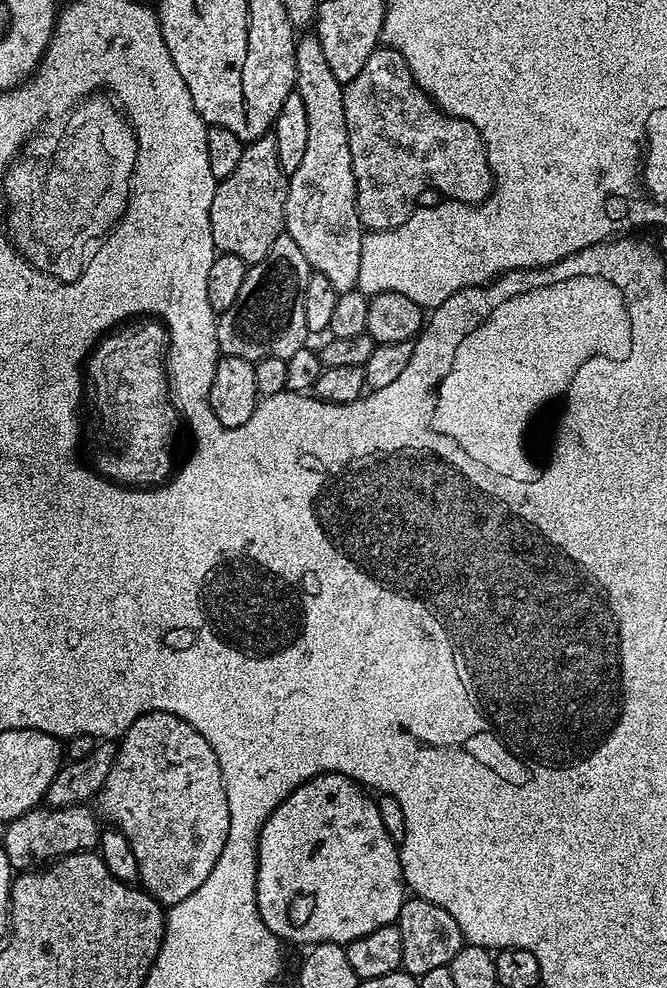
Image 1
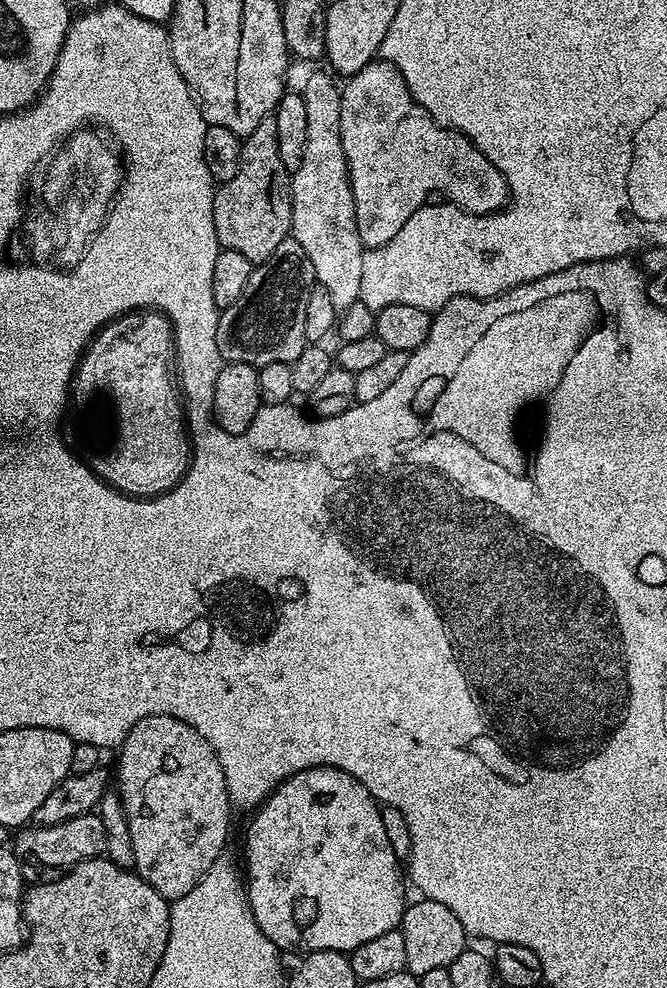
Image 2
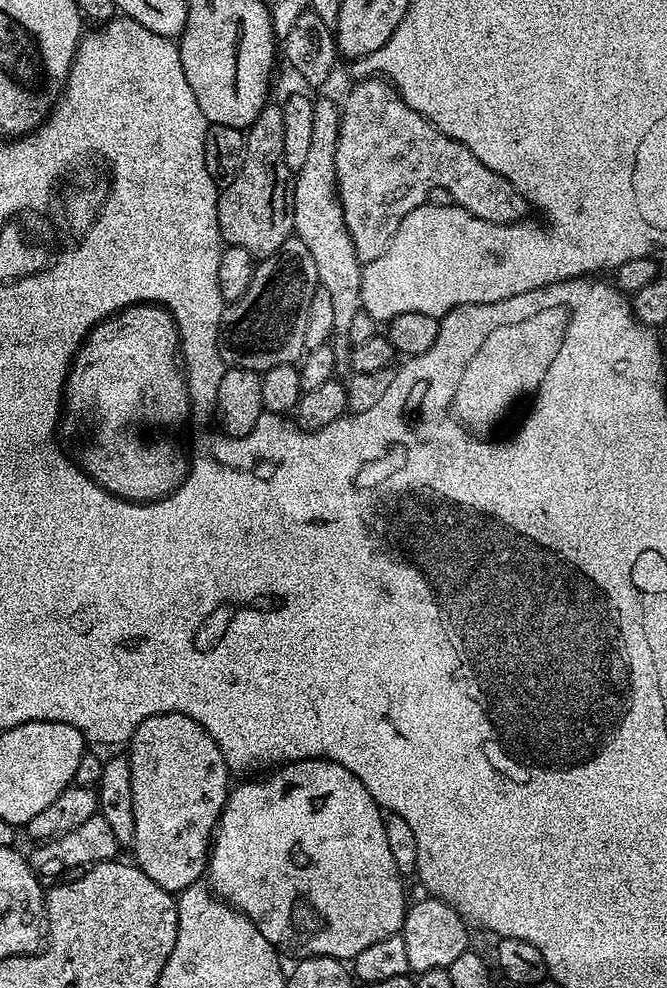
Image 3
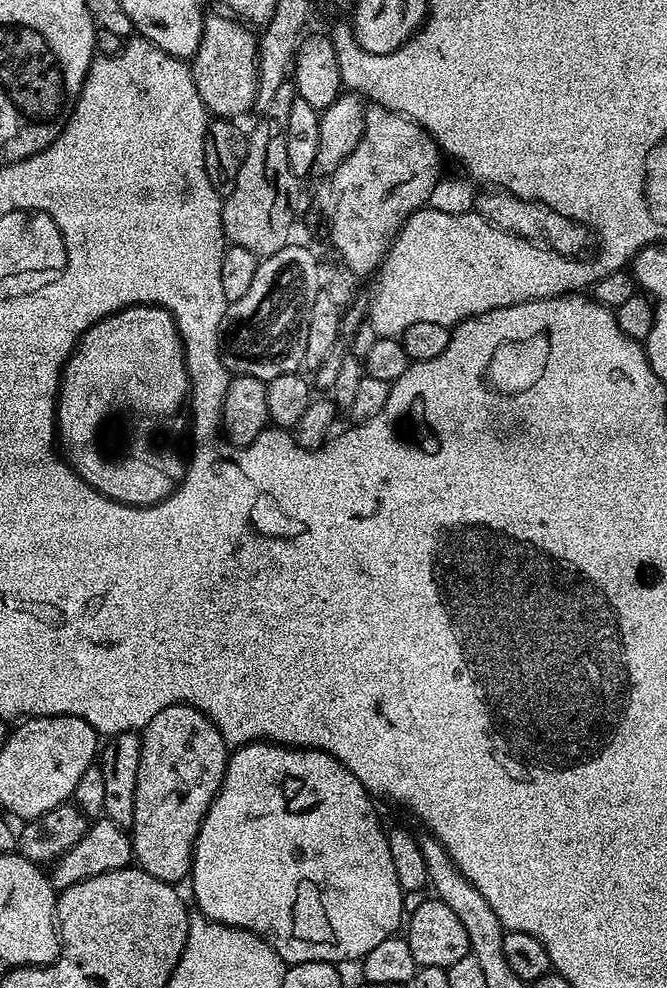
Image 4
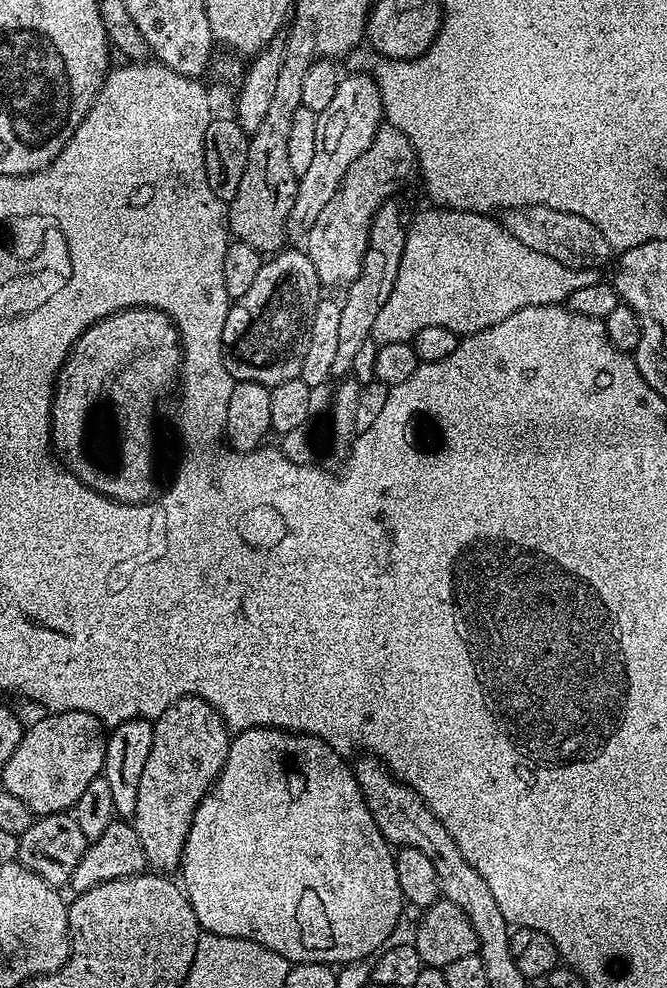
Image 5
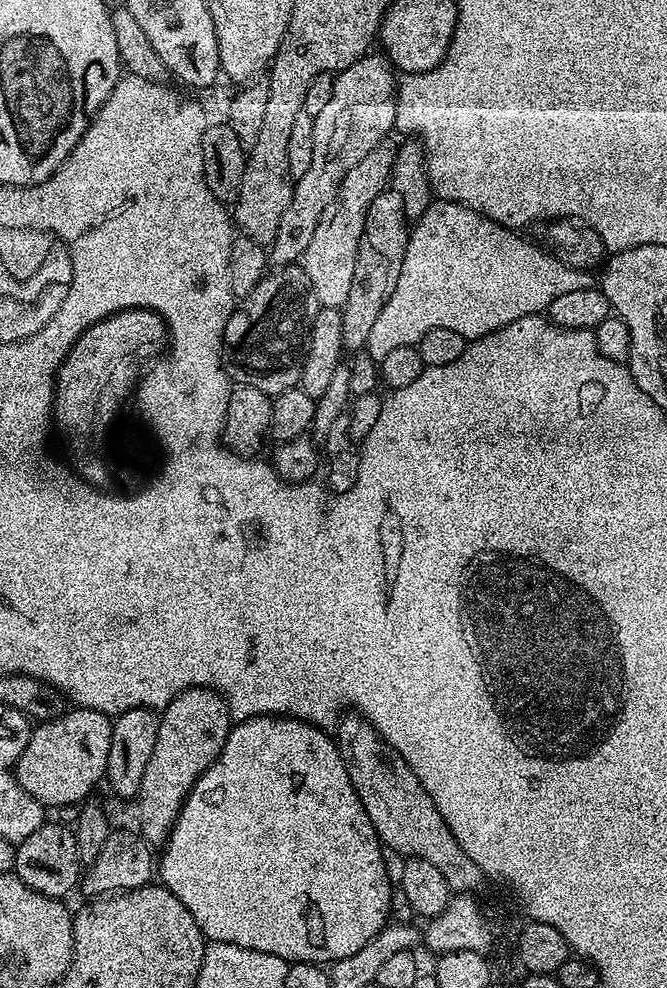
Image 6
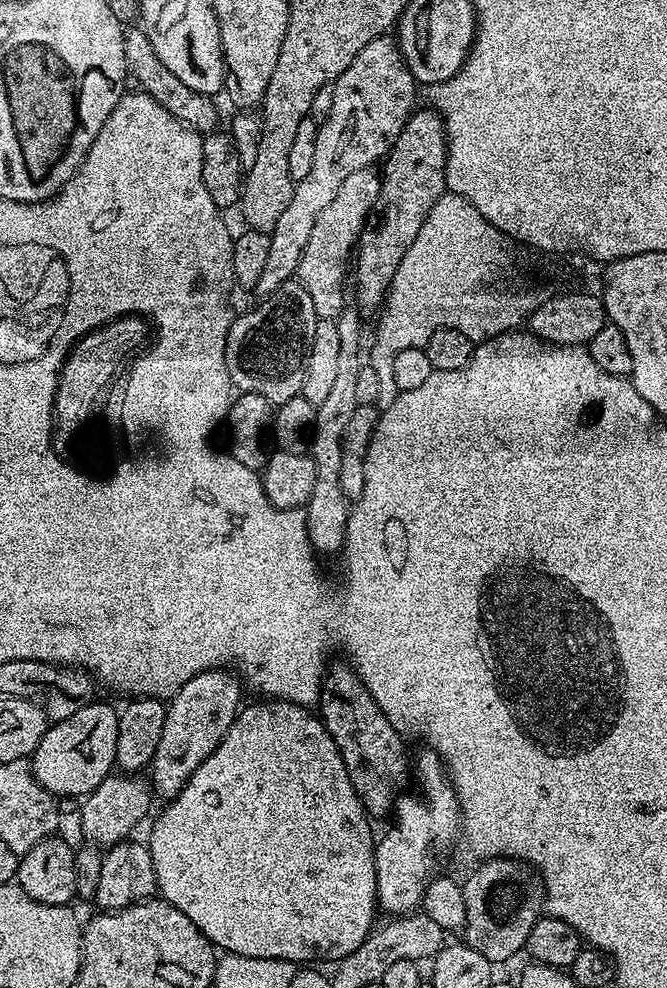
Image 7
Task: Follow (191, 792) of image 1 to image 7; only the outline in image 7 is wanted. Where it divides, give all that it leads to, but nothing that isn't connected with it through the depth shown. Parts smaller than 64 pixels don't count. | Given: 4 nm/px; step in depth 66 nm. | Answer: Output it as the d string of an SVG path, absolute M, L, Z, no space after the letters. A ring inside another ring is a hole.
M213 670L190 678L190 682L181 686L176 695L167 701L162 739L158 741L150 765L151 791L157 797L177 796L194 770L198 770L198 766L202 766L202 762L206 762L206 758L214 754L242 707L240 688L242 689L241 681L231 671Z

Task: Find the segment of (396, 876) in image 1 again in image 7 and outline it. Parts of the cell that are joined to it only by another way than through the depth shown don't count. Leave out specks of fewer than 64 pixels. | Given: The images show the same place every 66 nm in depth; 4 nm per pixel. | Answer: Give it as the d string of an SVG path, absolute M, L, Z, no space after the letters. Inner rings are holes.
M265 699L264 704L252 704L241 707L236 713L236 720L230 726L230 730L222 738L220 745L214 750L214 754L210 754L210 758L206 758L206 762L202 762L202 766L198 766L198 770L194 770L194 774L186 782L186 786L177 796L171 797L167 801L168 804L164 808L164 813L157 818L152 824L152 833L146 837L148 848L152 851L154 858L154 874L156 875L156 887L159 895L170 901L174 906L178 906L178 910L182 910L182 914L186 914L186 918L190 918L190 922L194 922L194 926L198 926L198 930L202 935L210 941L217 949L223 950L225 953L233 952L234 954L242 954L246 958L274 958L275 960L291 960L293 962L320 962L316 960L331 960L337 962L344 956L351 954L362 946L362 942L372 932L374 923L372 919L378 913L378 905L376 903L376 845L377 841L372 840L372 824L367 812L364 810L364 803L360 800L360 795L354 790L354 786L350 782L350 774L346 774L346 766L342 762L342 754L338 750L338 746L334 746L334 738L330 738L330 734L324 728L324 721L312 716L307 707L302 704L291 704L285 700Z

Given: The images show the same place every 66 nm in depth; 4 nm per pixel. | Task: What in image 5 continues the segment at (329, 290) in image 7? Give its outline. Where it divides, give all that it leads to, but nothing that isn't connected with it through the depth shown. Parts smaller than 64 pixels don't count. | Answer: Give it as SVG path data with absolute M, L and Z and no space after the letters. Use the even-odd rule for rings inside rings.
M381 126L376 132L374 142L346 170L334 198L326 202L322 214L318 214L318 222L308 231L306 251L310 262L314 262L314 270L318 274L321 285L341 284L347 286L358 278L358 270L362 270L362 258L368 249L368 235L372 219L387 200L393 199L396 191L418 172L416 152L402 129Z

